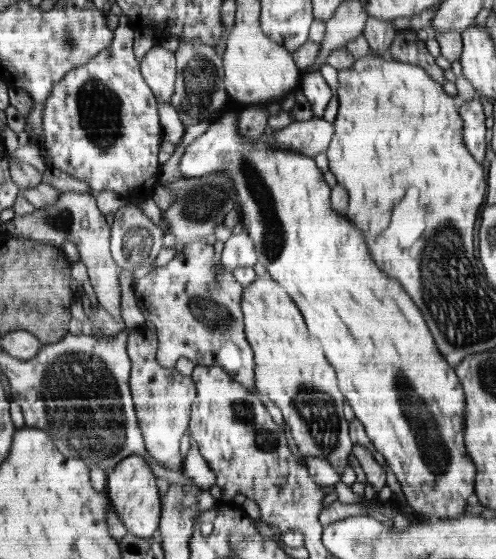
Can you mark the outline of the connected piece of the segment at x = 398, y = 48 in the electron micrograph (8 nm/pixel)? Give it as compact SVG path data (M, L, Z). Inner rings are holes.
M409 30L397 31L395 39L391 41L390 48L391 59L415 66L421 64L423 70L427 74L431 74L431 78L435 78L435 82L445 84L446 79L443 76L443 69L436 64L436 58L427 51L426 45L418 38L416 33Z

